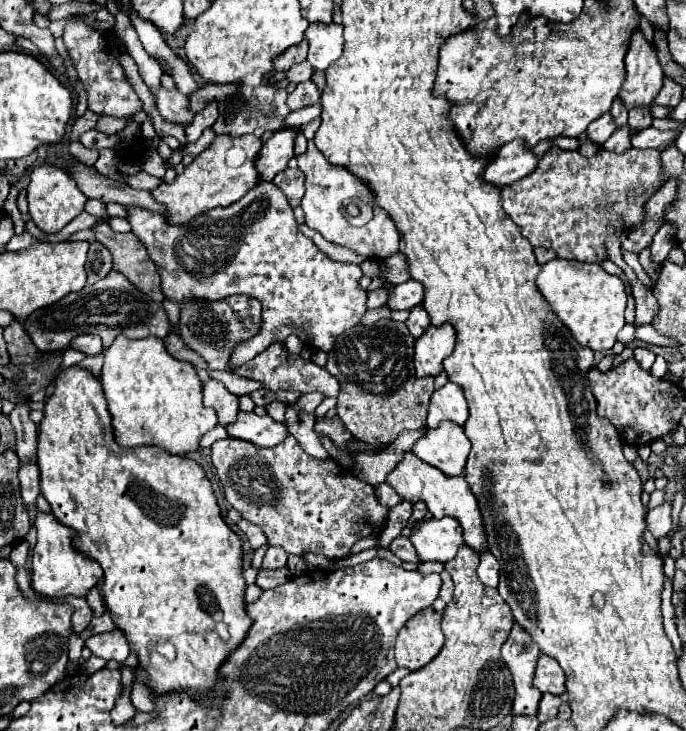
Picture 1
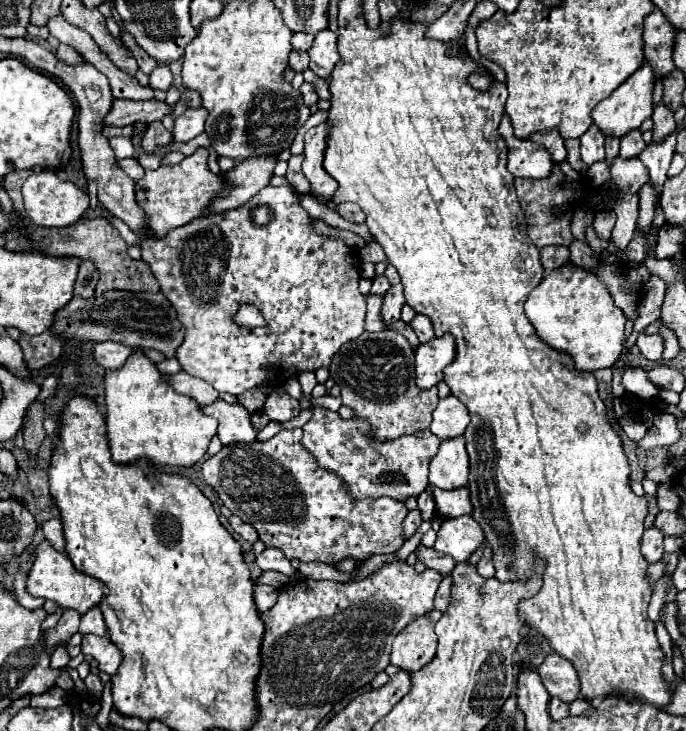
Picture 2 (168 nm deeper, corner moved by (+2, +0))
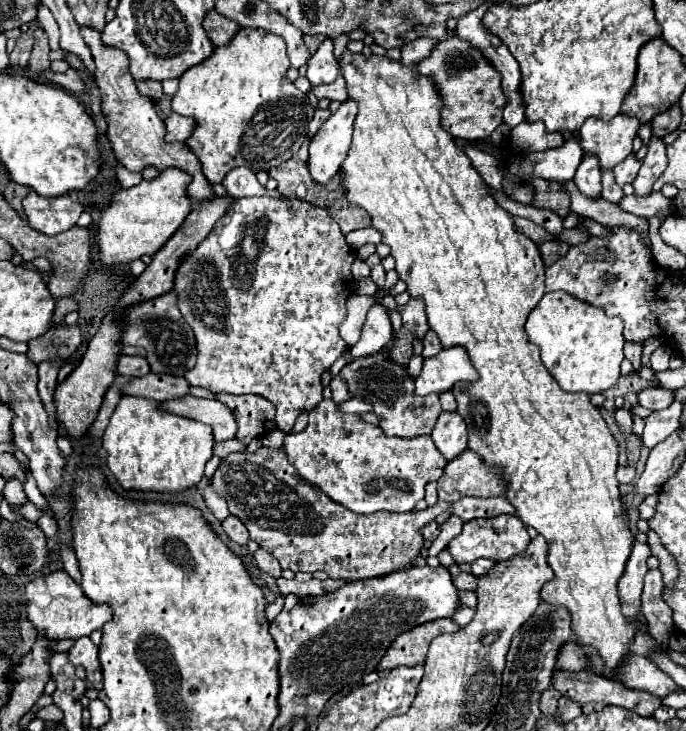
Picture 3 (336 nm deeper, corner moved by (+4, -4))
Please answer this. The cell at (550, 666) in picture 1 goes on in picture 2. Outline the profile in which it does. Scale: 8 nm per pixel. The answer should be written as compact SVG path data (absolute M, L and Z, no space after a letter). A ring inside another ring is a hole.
M554 652L548 654L544 662L538 666L538 674L552 698L556 696L564 702L572 702L580 698L580 682L576 668L566 658L560 658Z

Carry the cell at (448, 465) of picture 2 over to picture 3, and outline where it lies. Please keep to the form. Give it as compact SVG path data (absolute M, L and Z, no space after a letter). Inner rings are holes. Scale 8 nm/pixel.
M466 450L454 462L450 462L444 470L444 476L438 480L438 500L458 502L466 496L490 498L506 494L506 480L502 478L502 470L486 466L486 462Z

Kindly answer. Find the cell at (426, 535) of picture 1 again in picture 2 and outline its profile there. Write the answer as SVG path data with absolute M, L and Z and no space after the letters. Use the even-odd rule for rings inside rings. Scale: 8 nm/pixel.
M458 516L442 520L434 550L452 556L456 562L464 562L482 542L484 542L482 530L472 520L472 516Z

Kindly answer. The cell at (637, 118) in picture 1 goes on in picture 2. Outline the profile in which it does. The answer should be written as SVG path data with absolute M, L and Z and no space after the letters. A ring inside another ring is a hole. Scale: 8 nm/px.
M630 130L628 134L624 134L624 138L622 138L622 142L620 142L620 156L622 156L622 158L638 156L642 148L644 148L642 132L640 132L640 130Z

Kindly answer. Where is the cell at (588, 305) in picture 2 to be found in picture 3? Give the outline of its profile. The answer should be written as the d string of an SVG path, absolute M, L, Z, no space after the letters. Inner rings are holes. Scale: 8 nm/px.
M562 292L544 294L526 320L528 342L540 348L540 356L548 372L570 392L606 392L620 378L620 362L624 360L622 322L610 318L578 298Z

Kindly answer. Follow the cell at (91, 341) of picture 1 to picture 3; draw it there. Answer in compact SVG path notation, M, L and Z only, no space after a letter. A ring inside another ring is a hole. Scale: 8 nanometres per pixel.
M122 356L118 360L118 374L122 376L146 376L150 372L150 366L146 358L140 356Z

